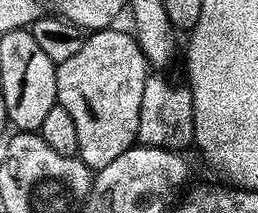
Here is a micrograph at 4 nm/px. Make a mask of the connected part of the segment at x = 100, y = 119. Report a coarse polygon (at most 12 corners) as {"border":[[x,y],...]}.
{"border":[[93,31],[56,66],[80,161],[137,143],[150,65],[135,35]]}

